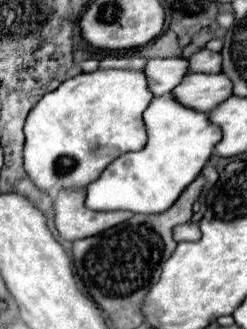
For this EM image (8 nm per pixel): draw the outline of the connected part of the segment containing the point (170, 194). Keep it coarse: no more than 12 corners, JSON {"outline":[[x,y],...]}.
{"outline":[[153,98],[147,146],[87,186],[87,208],[165,212],[221,140],[207,114]]}

